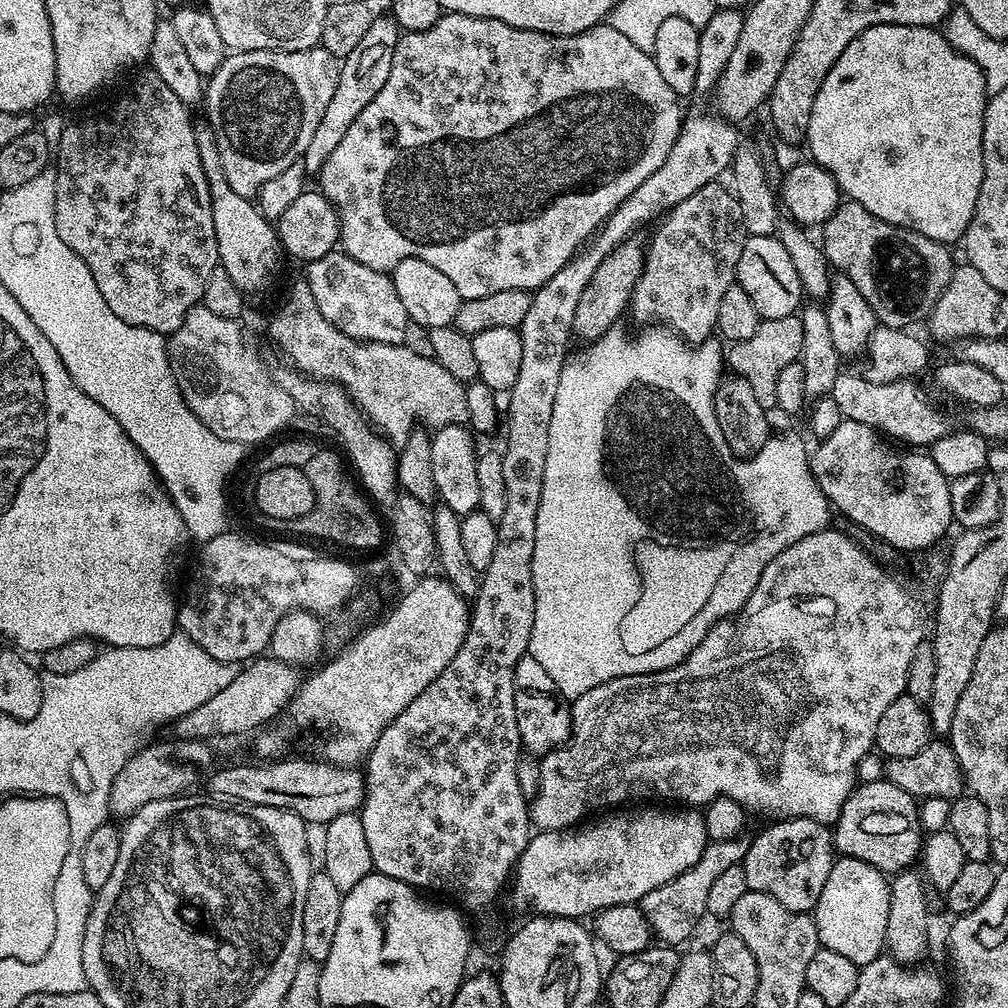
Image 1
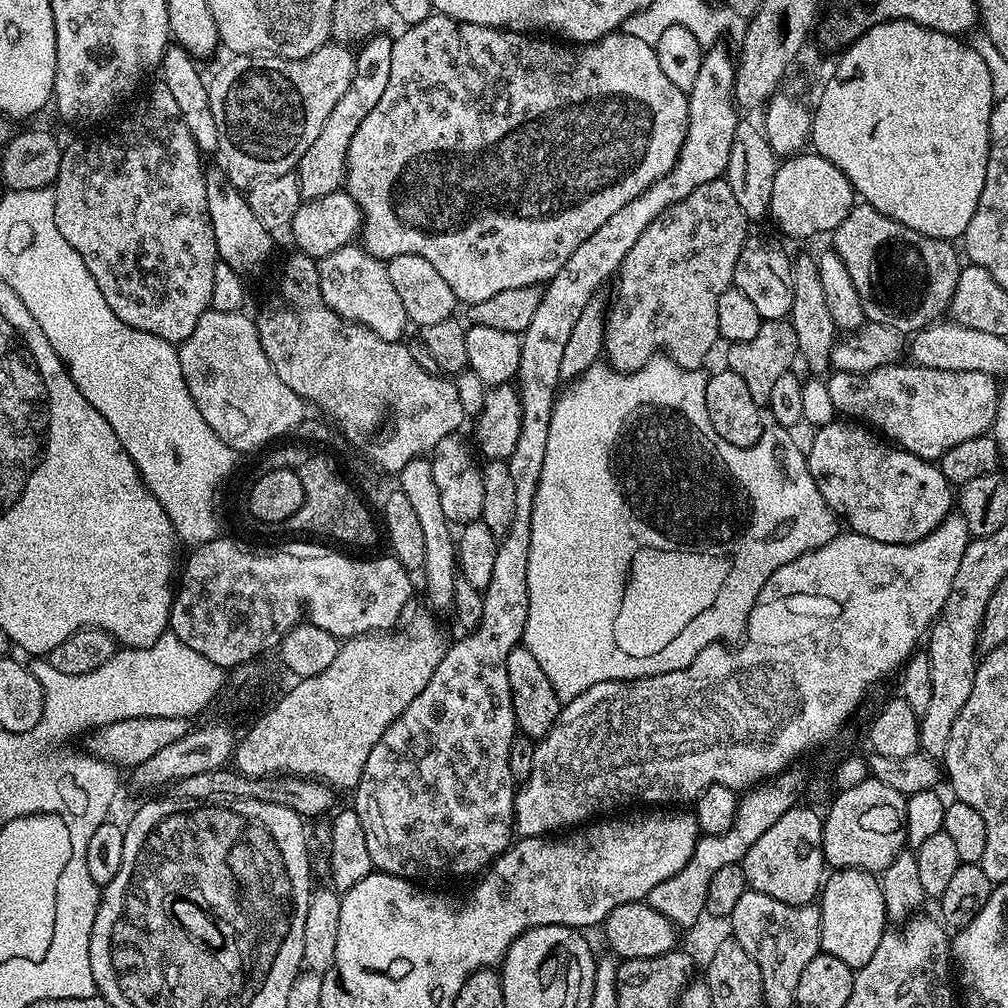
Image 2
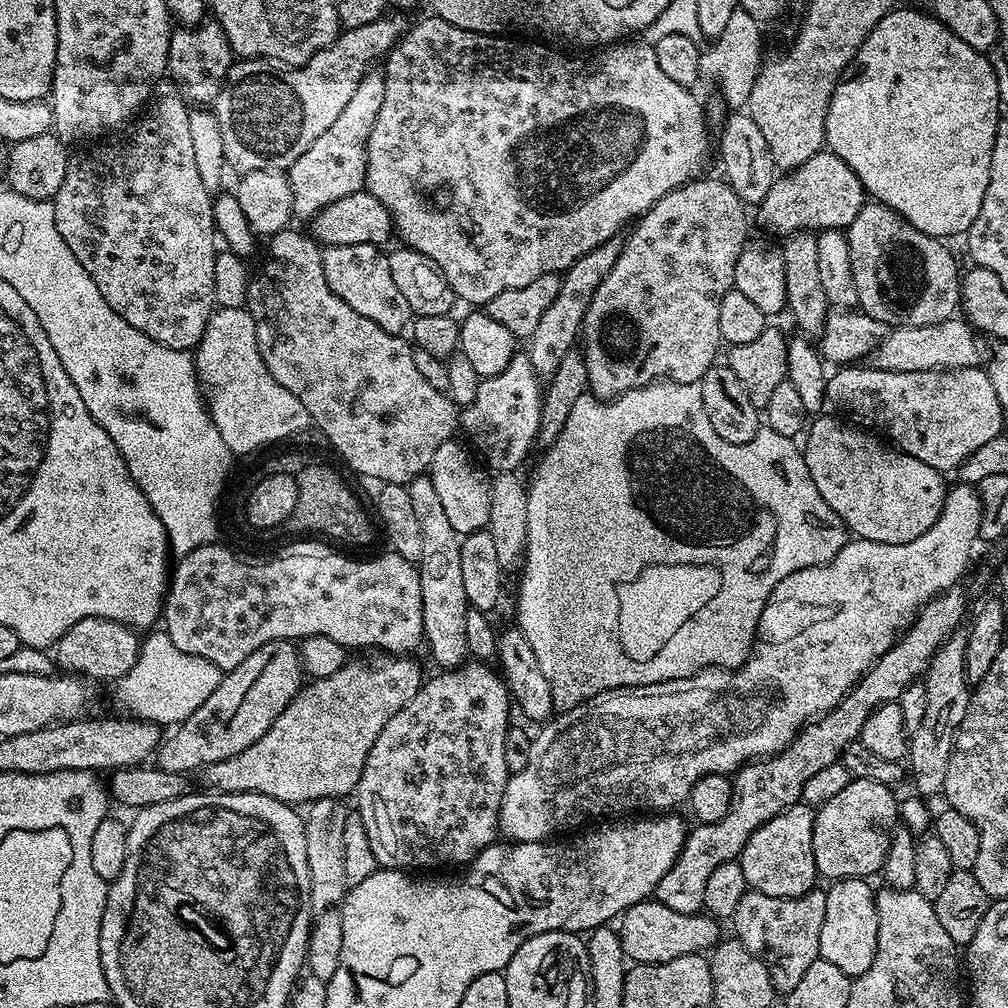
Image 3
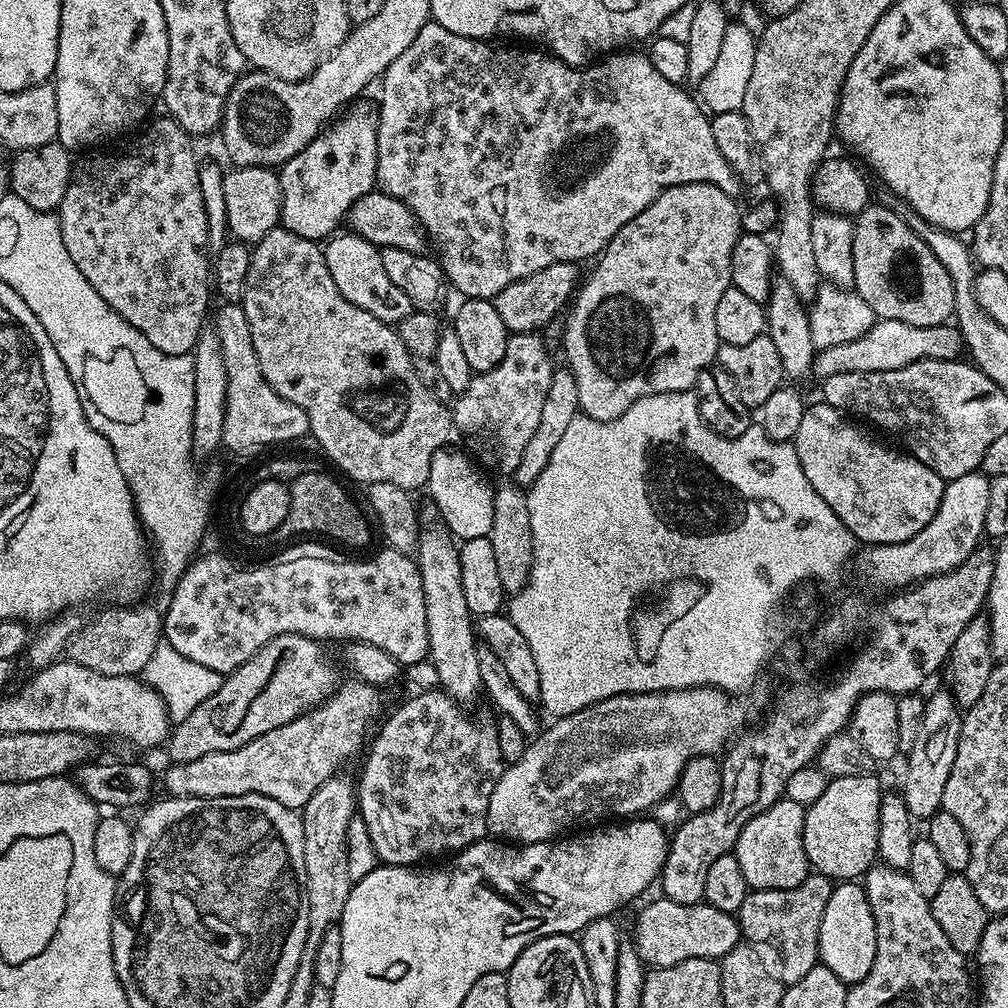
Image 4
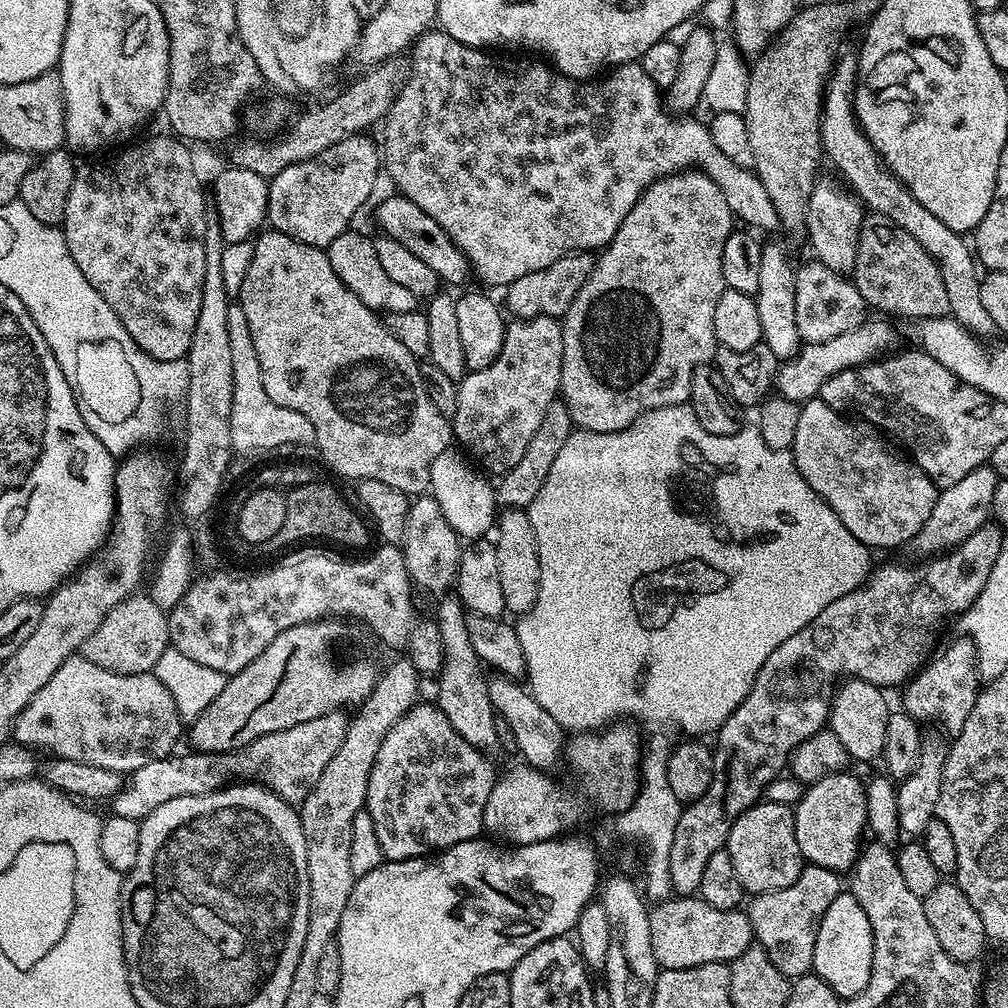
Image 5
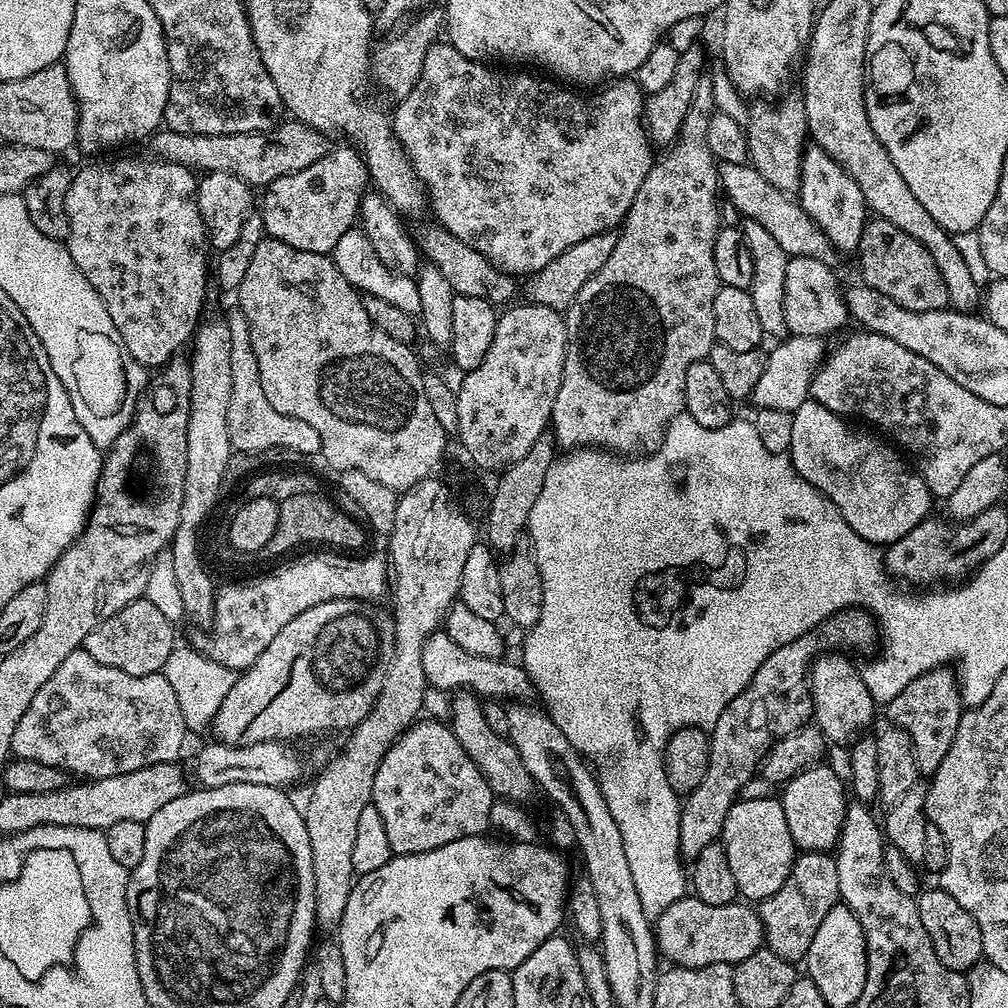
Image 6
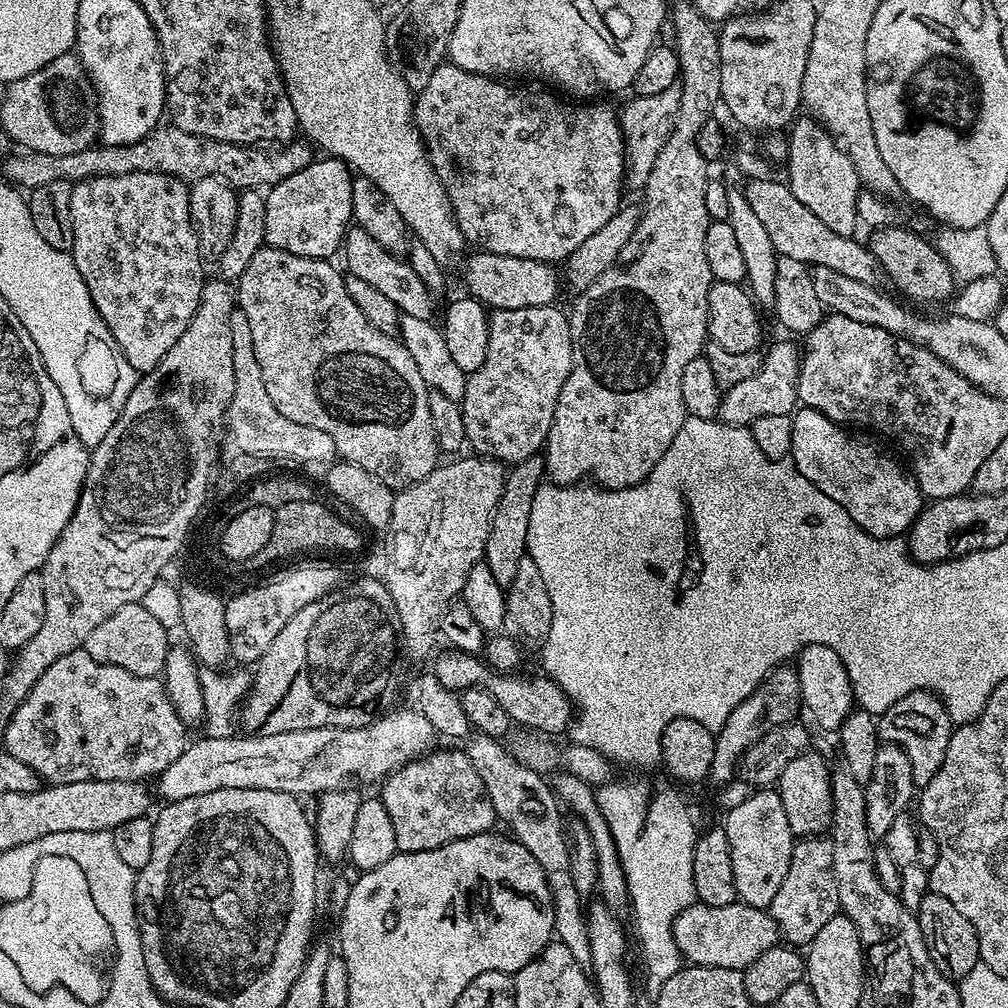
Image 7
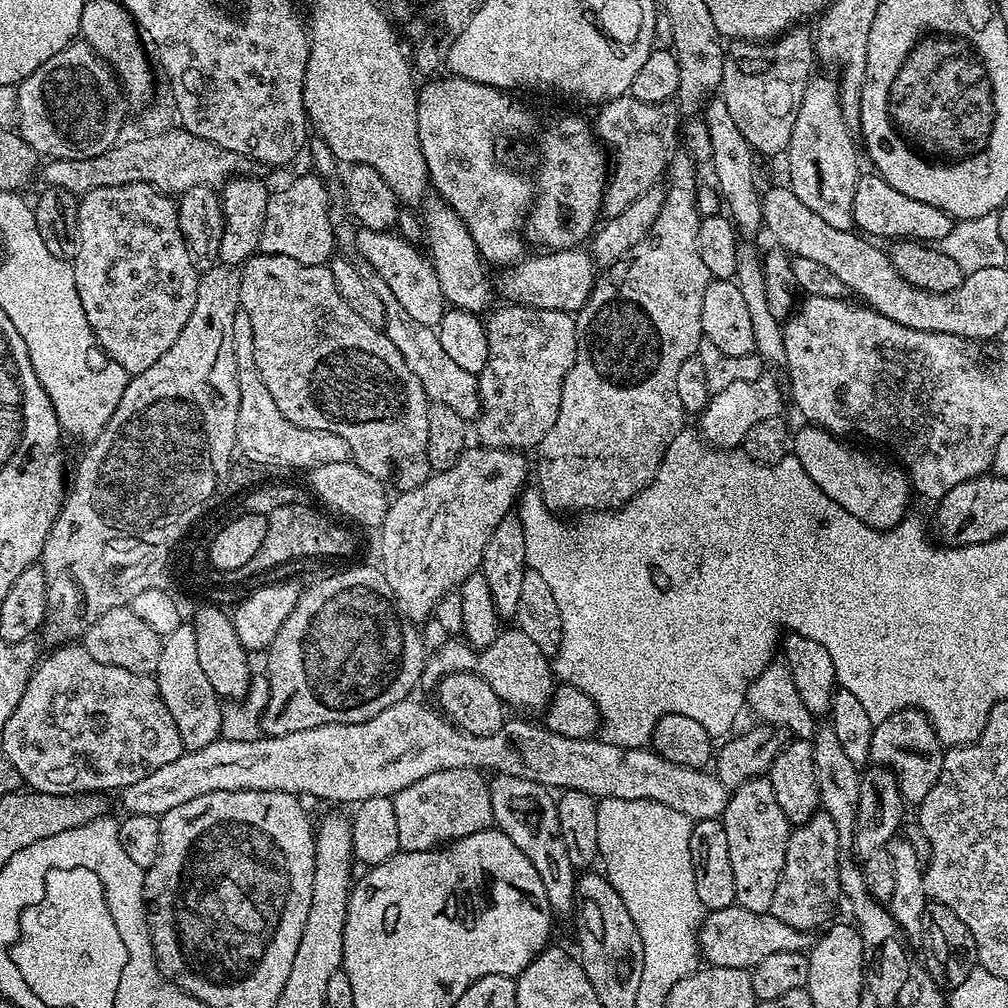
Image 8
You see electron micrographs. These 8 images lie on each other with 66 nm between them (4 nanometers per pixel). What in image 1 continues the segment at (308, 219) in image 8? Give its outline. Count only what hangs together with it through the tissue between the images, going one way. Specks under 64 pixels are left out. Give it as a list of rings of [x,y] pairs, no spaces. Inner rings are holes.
[[[381,18],[366,30],[362,37],[362,42],[350,50],[350,54],[343,57],[340,64],[340,81],[334,88],[334,98],[330,98],[330,106],[326,106],[326,114],[322,114],[322,122],[318,122],[318,130],[314,130],[314,138],[310,138],[310,146],[306,146],[302,163],[304,171],[308,174],[319,173],[324,167],[326,158],[334,154],[338,142],[342,142],[342,137],[346,130],[354,123],[354,118],[374,102],[374,94],[386,86],[386,78],[390,78],[390,62],[394,58],[394,50],[398,39],[398,29],[395,20],[391,18]]]

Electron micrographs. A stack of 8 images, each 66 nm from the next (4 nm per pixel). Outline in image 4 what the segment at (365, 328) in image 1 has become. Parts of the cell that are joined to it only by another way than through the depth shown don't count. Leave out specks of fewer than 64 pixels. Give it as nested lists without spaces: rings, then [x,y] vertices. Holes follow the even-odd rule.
[[[351,230],[345,233],[345,236],[333,235],[323,245],[326,266],[330,266],[330,278],[334,278],[334,286],[338,286],[338,291],[342,293],[342,298],[346,298],[346,302],[354,302],[354,306],[366,310],[366,314],[374,314],[374,318],[384,324],[399,325],[400,320],[414,310],[410,298],[406,298],[406,294],[402,294],[402,290],[390,282],[382,267],[380,249]]]

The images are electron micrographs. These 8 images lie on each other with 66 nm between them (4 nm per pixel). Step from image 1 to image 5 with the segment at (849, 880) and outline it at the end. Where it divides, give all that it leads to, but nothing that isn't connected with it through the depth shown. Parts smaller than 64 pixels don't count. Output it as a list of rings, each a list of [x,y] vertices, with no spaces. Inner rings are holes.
[[[841,890],[834,902],[830,902],[826,914],[822,914],[822,922],[818,926],[814,942],[812,972],[823,978],[830,990],[834,990],[834,994],[845,1001],[866,990],[873,962],[874,934],[870,918],[866,918],[866,910],[858,906],[858,898],[854,898],[851,891]]]

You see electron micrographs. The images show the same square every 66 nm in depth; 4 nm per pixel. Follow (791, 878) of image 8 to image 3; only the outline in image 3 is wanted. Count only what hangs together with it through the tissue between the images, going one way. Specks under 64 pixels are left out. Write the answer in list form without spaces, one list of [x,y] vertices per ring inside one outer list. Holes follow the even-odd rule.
[[[749,890],[742,902],[738,902],[738,910],[734,910],[730,924],[736,927],[735,935],[744,943],[746,950],[750,950],[750,954],[757,956],[768,968],[777,993],[786,994],[798,986],[810,962],[818,959],[825,918],[824,890],[813,890],[798,898],[770,898],[770,894]]]

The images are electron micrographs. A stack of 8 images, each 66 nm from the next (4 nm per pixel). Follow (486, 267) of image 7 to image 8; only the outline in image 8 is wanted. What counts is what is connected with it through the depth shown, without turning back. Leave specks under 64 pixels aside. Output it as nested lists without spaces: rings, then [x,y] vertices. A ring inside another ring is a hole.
[[[583,247],[558,248],[543,253],[545,256],[521,258],[511,266],[504,266],[494,277],[494,288],[505,296],[505,301],[524,304],[538,310],[558,310],[575,314],[590,298],[598,279],[598,268]]]

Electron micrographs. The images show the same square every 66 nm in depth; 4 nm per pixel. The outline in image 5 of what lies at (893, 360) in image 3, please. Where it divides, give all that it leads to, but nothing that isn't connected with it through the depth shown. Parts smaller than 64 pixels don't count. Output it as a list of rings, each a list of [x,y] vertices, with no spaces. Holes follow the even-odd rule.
[[[865,319],[854,330],[846,330],[846,334],[838,334],[838,338],[826,338],[826,342],[804,344],[800,351],[790,360],[785,360],[777,367],[774,388],[779,395],[788,400],[803,402],[817,399],[821,386],[834,374],[847,368],[857,368],[868,364],[871,360],[879,360],[897,347],[896,328],[887,319]]]

